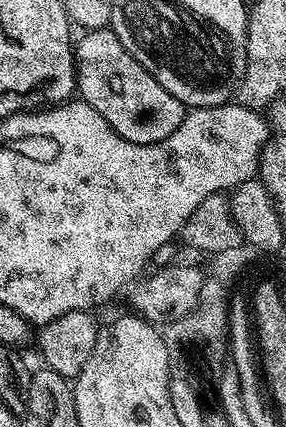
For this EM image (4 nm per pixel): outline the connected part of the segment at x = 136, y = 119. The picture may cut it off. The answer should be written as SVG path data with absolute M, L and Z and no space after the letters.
M112 28L91 29L82 32L80 36L81 42L78 40L75 45L77 89L80 100L86 101L91 107L95 107L95 111L99 111L99 115L103 115L103 119L107 119L110 127L119 136L131 143L150 145L167 139L167 135L171 135L171 131L175 131L175 127L179 127L179 123L185 117L186 106L182 105L179 99L175 99L175 95L171 95L171 91L164 89L137 62L135 55L131 55L131 51L127 51L127 47L123 47L123 43L119 43L119 39L113 33Z

